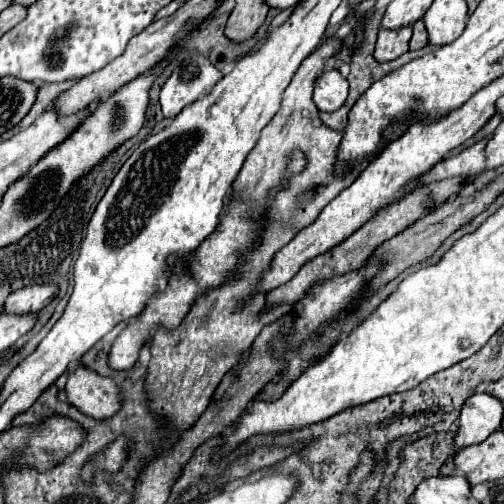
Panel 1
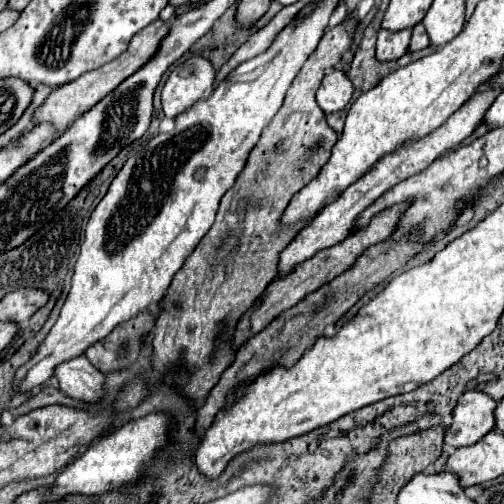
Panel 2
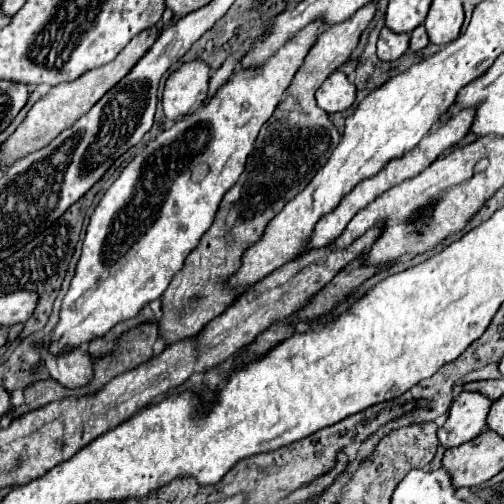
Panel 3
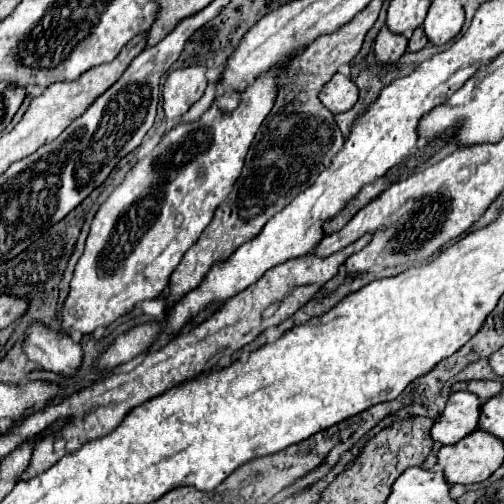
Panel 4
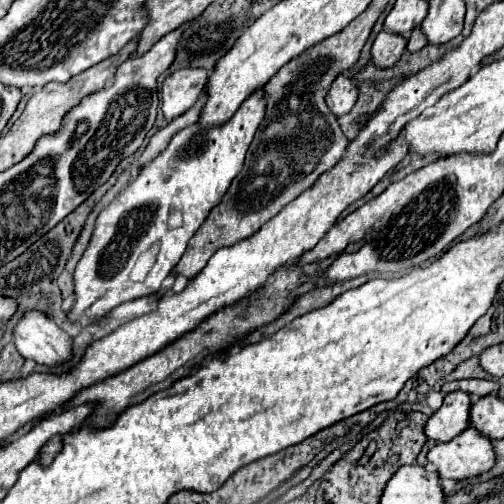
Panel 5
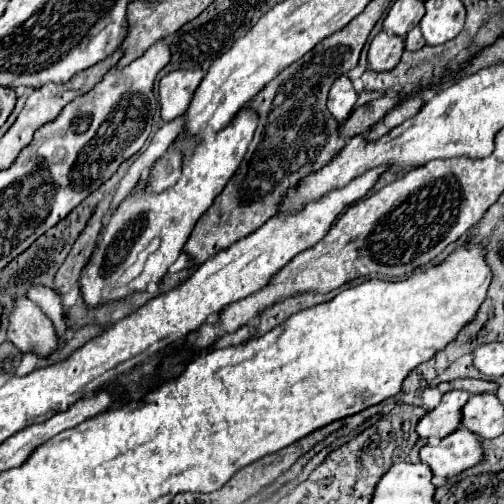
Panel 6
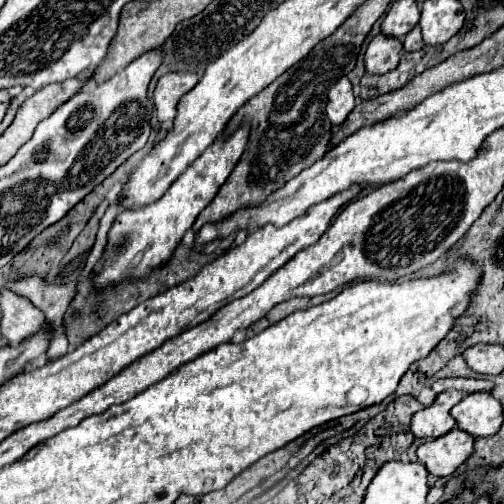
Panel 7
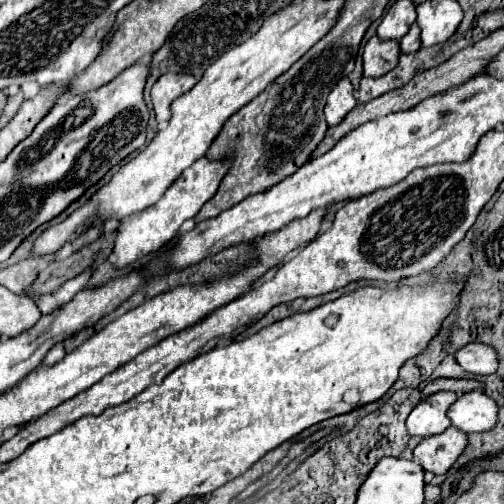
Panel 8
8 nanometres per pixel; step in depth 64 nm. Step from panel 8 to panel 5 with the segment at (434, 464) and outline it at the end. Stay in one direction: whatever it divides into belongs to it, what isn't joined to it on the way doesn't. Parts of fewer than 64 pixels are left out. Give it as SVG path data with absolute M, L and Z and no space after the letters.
M468 428L454 440L434 446L428 452L428 462L438 466L440 478L466 480L488 472L496 464L496 452L488 436Z

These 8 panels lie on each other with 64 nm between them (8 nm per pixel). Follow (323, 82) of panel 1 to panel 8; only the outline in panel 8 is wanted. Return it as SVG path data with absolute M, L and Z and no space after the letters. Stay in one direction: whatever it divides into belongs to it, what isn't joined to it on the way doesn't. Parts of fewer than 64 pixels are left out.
M342 78L334 90L328 96L326 108L324 108L324 116L328 120L330 126L336 126L344 120L344 116L356 106L356 100L352 96L352 84L348 78Z

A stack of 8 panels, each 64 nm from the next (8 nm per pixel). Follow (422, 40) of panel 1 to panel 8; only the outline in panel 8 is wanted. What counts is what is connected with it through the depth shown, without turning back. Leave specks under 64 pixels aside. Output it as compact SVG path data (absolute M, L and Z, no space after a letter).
M412 24L410 32L400 40L400 48L402 48L404 54L408 54L408 52L416 52L420 46L422 46L422 42L420 42L420 28L418 28L418 24Z

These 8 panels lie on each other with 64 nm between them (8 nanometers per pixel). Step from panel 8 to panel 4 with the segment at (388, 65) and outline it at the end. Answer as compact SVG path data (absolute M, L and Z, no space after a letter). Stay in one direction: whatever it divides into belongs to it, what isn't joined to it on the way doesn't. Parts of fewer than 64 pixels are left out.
M384 26L376 38L376 58L382 64L394 64L406 52L406 46L408 38L404 34L394 34Z

